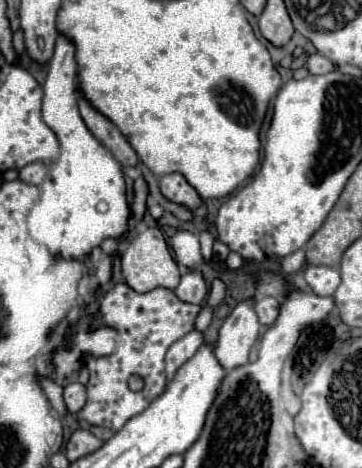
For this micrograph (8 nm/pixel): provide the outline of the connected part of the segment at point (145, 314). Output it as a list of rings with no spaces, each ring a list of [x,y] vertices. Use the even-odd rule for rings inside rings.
[[[118,282],[112,284],[98,308],[98,316],[92,320],[92,328],[114,328],[118,332],[118,346],[110,356],[86,356],[84,364],[90,372],[90,380],[86,384],[86,406],[76,414],[78,420],[86,420],[94,426],[104,426],[110,430],[122,428],[130,416],[148,408],[154,396],[162,394],[166,388],[166,372],[164,372],[164,356],[170,344],[186,336],[194,330],[196,316],[200,306],[196,304],[182,304],[172,290],[154,288],[146,294],[134,292],[128,284]],[[138,374],[144,378],[144,388],[140,392],[132,392],[128,388],[128,378]]]

